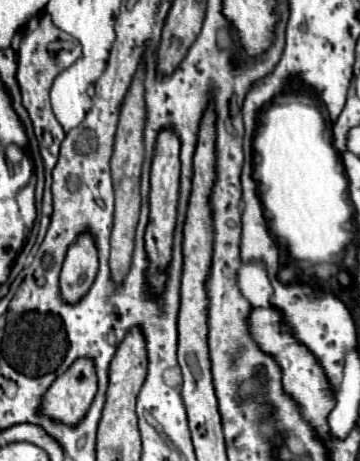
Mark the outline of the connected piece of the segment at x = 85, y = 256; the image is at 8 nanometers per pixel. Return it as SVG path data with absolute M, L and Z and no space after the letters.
M89 233L79 235L79 239L69 247L59 287L65 303L77 303L91 289L97 275L97 249Z

